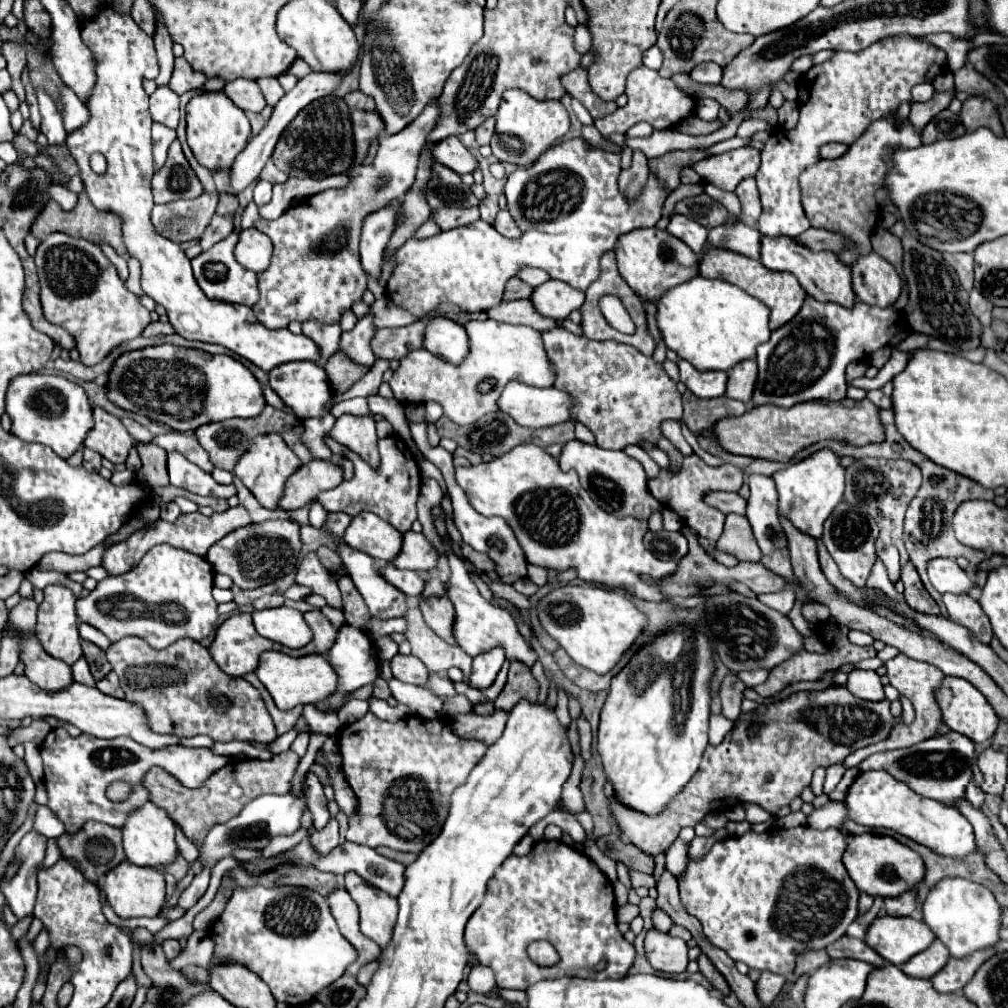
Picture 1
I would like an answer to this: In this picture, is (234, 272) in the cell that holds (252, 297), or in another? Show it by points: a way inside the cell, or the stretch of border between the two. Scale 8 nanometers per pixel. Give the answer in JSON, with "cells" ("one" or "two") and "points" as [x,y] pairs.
{"cells":"one","points":[[242,285]]}

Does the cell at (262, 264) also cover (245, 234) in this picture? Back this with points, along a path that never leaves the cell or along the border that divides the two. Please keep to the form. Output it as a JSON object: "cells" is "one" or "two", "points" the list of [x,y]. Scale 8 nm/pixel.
{"cells":"one","points":[[256,248]]}

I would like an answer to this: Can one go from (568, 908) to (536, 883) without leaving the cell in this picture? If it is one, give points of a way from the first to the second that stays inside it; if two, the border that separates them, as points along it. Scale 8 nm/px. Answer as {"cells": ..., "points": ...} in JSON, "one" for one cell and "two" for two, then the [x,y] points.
{"cells":"one","points":[[570,901]]}

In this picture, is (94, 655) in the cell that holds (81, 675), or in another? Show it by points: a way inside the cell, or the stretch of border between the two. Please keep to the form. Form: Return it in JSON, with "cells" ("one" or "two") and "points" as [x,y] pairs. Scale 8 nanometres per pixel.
{"cells":"two","points":[[83,656],[86,658],[86,661],[90,666],[90,671],[92,672],[95,681]]}

